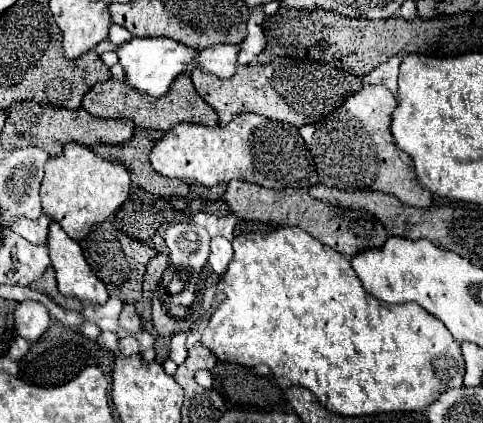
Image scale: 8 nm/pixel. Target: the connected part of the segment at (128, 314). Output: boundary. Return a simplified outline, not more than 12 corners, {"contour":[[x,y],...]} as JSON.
{"contour":[[122,306],[120,328],[128,332],[142,330],[134,306]]}

